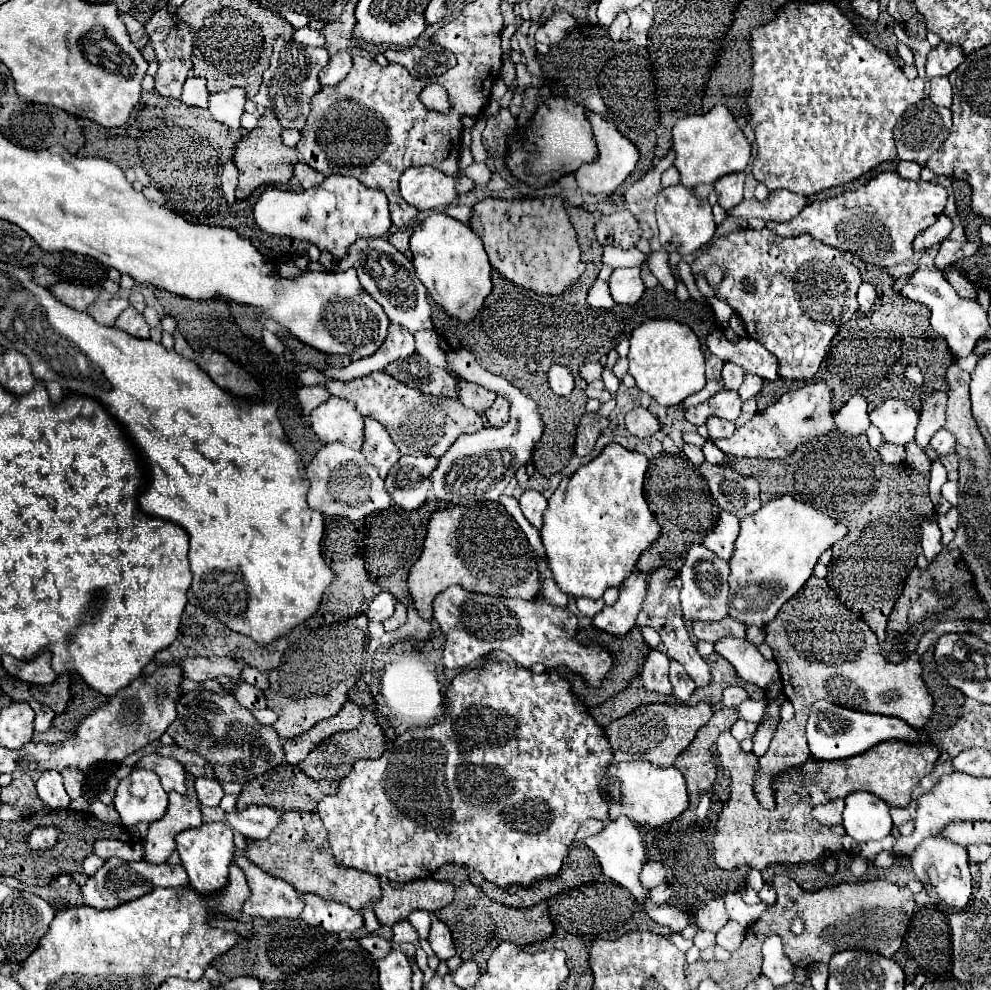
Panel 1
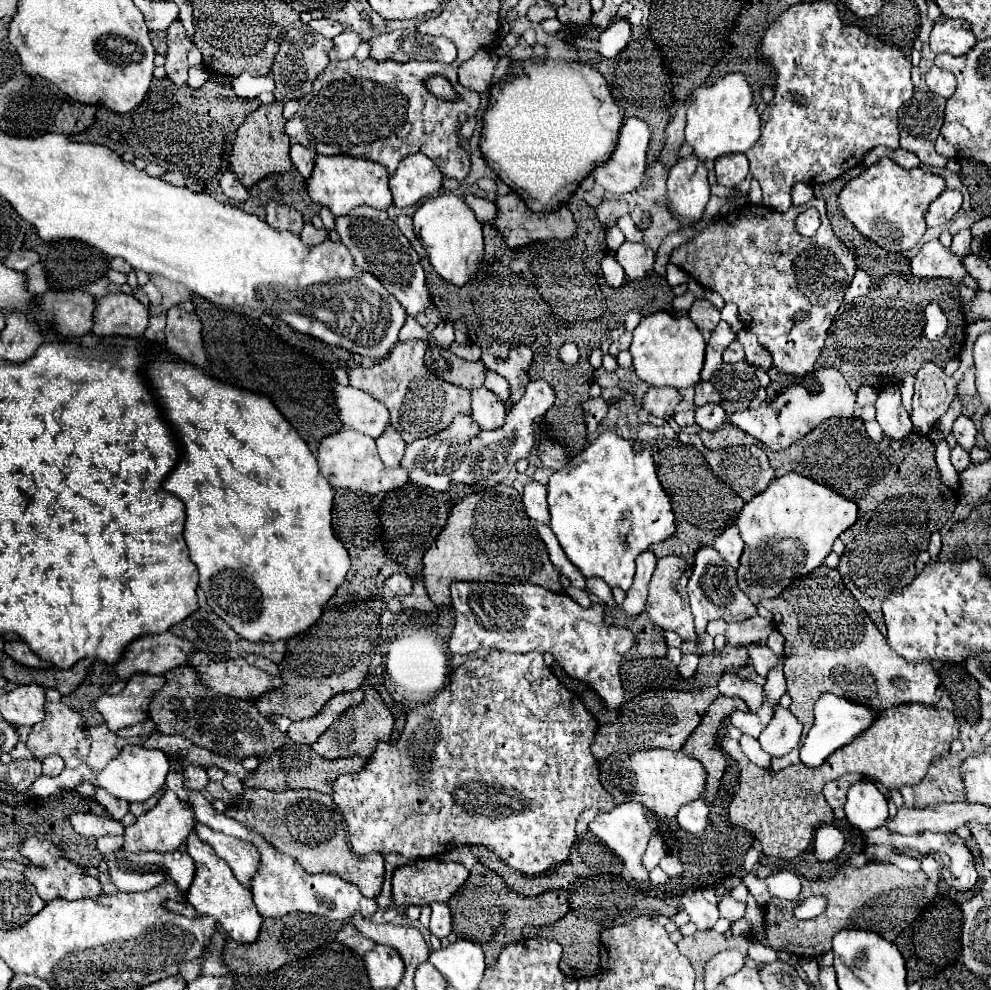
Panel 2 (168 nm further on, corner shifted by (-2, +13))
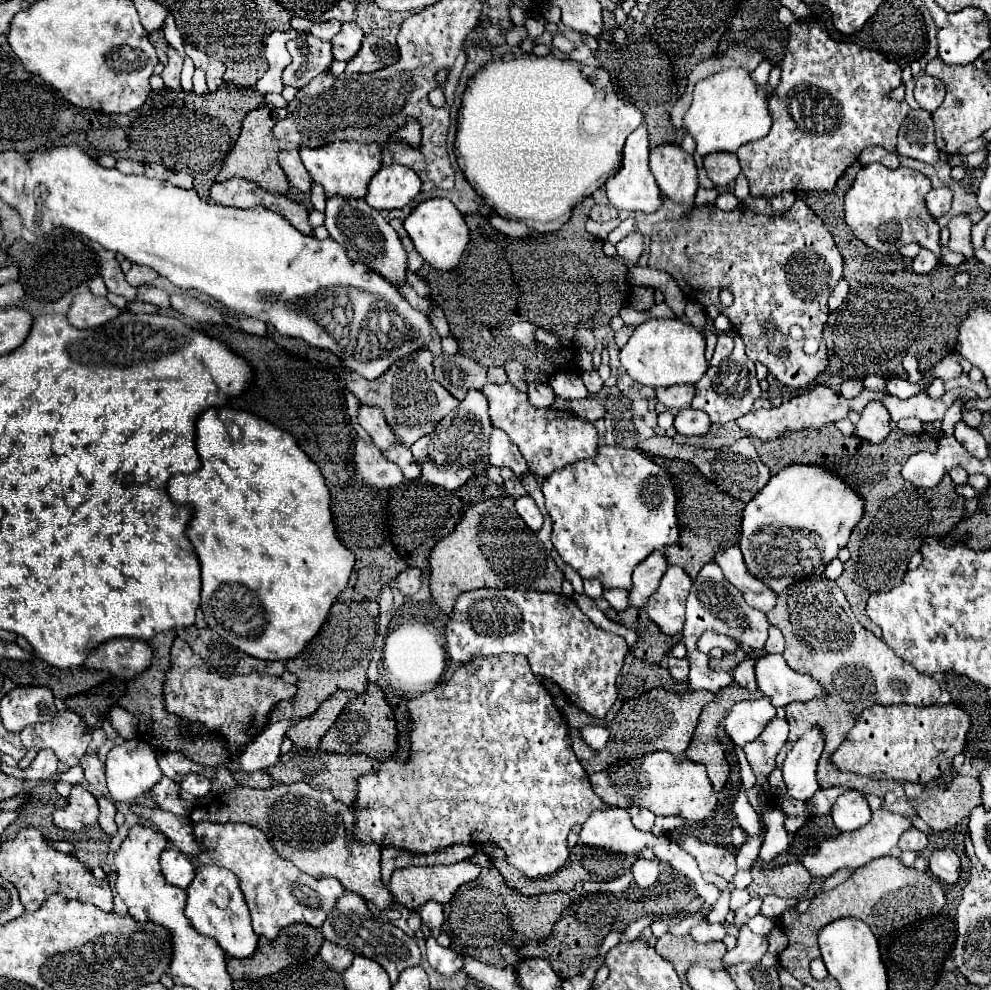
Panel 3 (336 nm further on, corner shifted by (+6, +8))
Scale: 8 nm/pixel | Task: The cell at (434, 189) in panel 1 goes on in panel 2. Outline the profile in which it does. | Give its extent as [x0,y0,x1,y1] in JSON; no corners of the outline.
[388,153,442,207]

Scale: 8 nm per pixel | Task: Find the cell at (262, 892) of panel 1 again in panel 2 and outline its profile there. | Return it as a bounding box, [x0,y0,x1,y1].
[192,823,260,889]

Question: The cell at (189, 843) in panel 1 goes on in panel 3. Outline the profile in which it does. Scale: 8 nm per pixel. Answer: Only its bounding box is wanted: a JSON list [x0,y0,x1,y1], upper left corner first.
[186,866,258,958]

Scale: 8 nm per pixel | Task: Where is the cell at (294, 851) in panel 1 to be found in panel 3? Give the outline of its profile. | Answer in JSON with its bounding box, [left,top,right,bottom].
[190,782,392,910]

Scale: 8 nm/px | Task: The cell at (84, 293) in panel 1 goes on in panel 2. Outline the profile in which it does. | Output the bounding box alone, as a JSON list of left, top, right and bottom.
[24,263,48,295]

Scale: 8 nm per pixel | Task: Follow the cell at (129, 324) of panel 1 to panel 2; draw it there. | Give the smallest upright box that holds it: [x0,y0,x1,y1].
[94,293,148,335]

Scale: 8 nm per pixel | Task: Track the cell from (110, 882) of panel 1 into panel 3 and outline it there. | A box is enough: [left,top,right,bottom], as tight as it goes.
[160,850,194,890]

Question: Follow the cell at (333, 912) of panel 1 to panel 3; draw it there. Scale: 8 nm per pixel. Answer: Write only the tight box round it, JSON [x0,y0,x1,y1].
[190,822,344,938]

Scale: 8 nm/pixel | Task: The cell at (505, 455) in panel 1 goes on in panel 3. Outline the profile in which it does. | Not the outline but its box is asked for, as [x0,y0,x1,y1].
[528,384,556,408]

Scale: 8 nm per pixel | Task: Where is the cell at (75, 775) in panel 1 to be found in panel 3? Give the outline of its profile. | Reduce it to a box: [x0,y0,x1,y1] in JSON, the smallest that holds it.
[20,710,92,768]

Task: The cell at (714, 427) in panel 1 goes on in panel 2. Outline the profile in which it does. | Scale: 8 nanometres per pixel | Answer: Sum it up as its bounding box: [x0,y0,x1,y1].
[696,403,726,431]

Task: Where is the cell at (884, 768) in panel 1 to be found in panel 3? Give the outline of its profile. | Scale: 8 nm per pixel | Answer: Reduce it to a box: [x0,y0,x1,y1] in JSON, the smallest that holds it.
[832,704,970,784]

